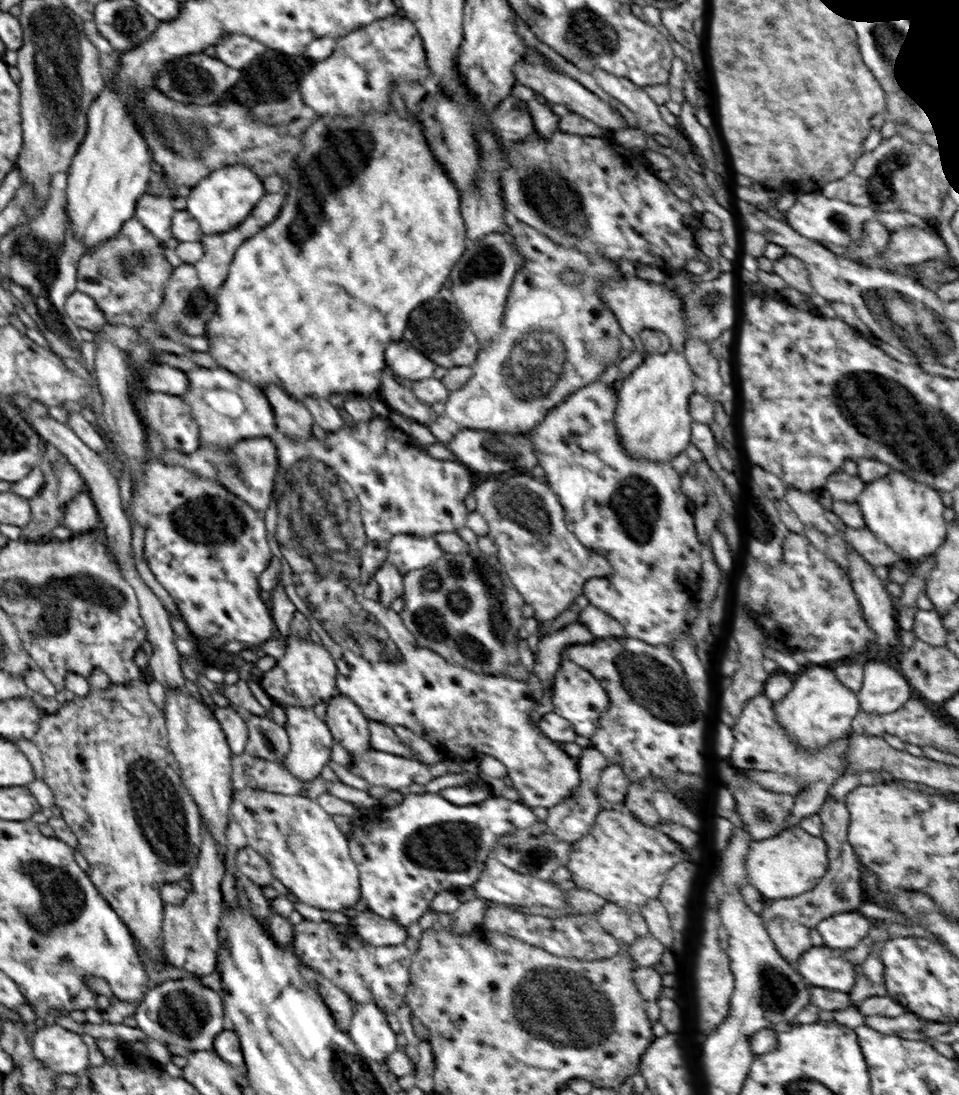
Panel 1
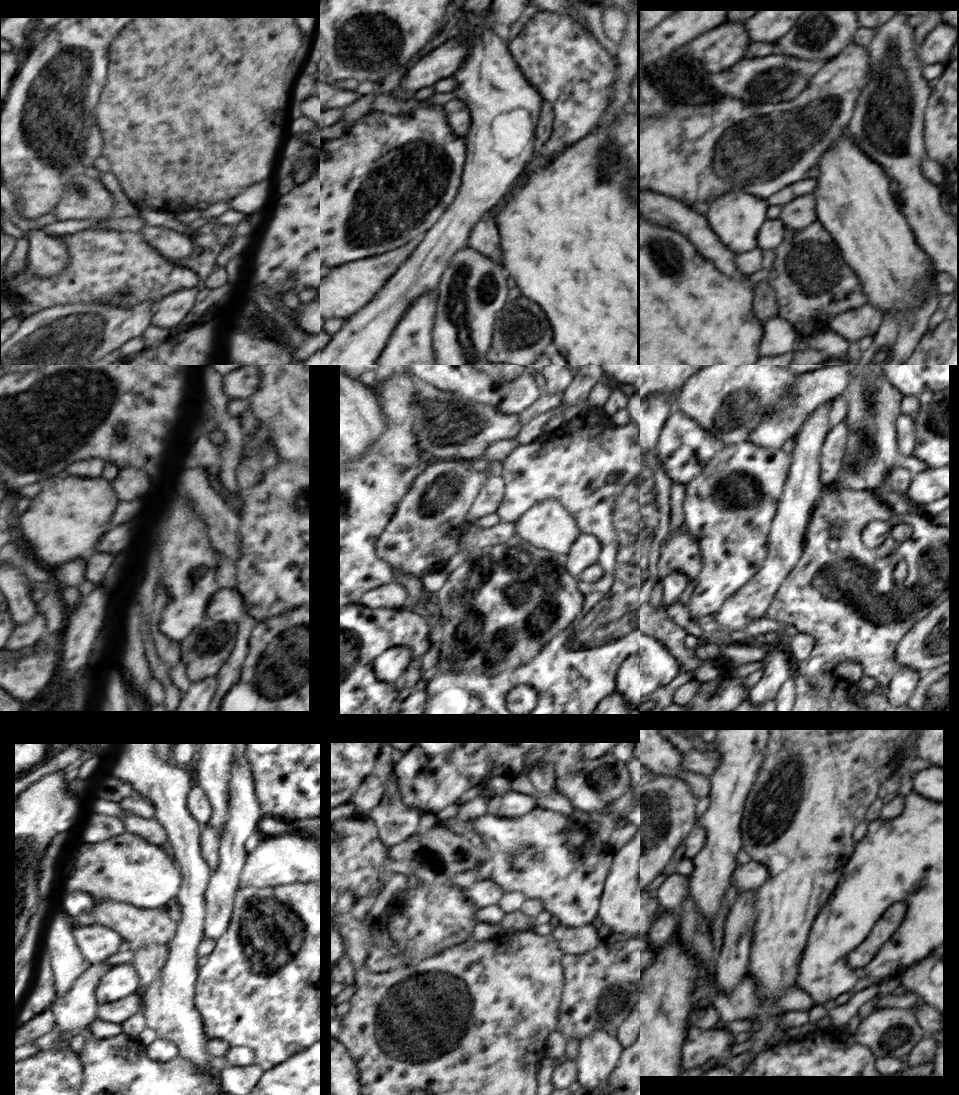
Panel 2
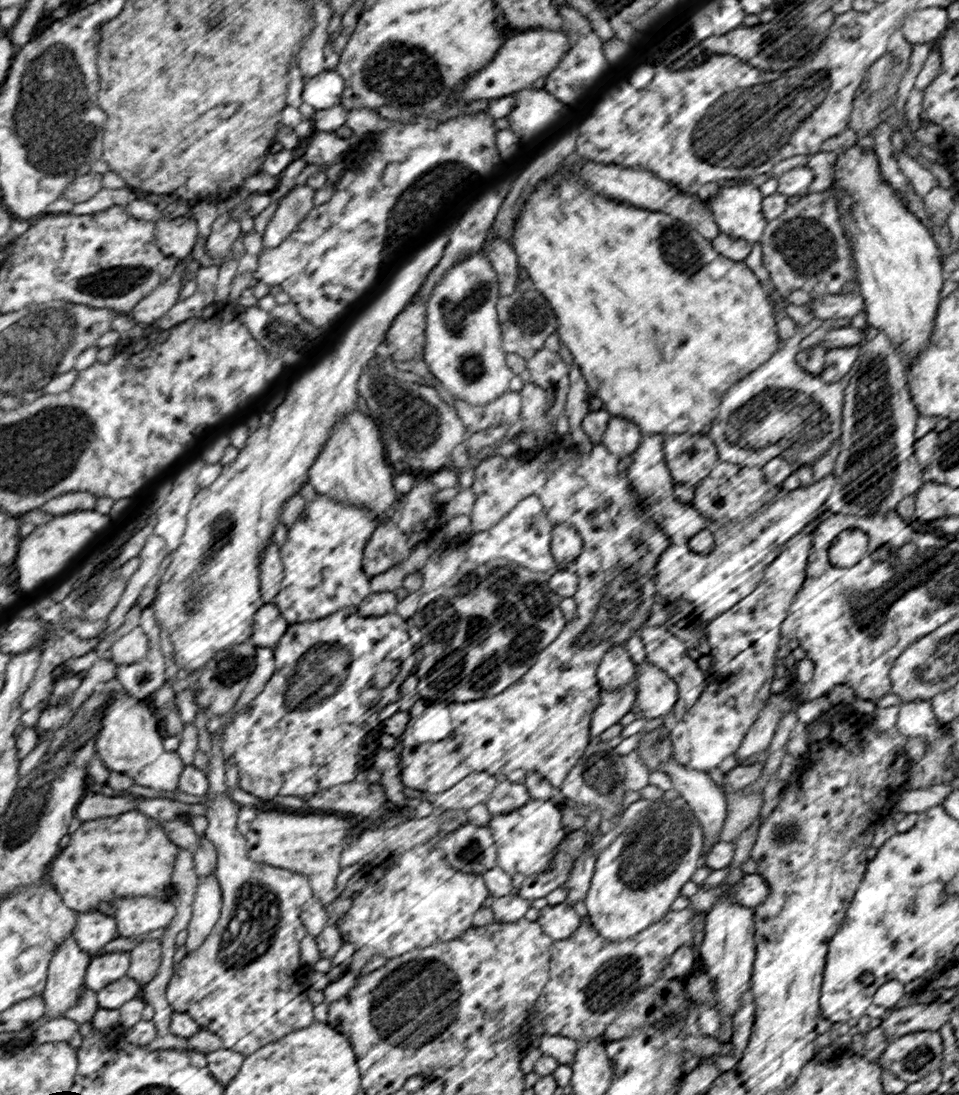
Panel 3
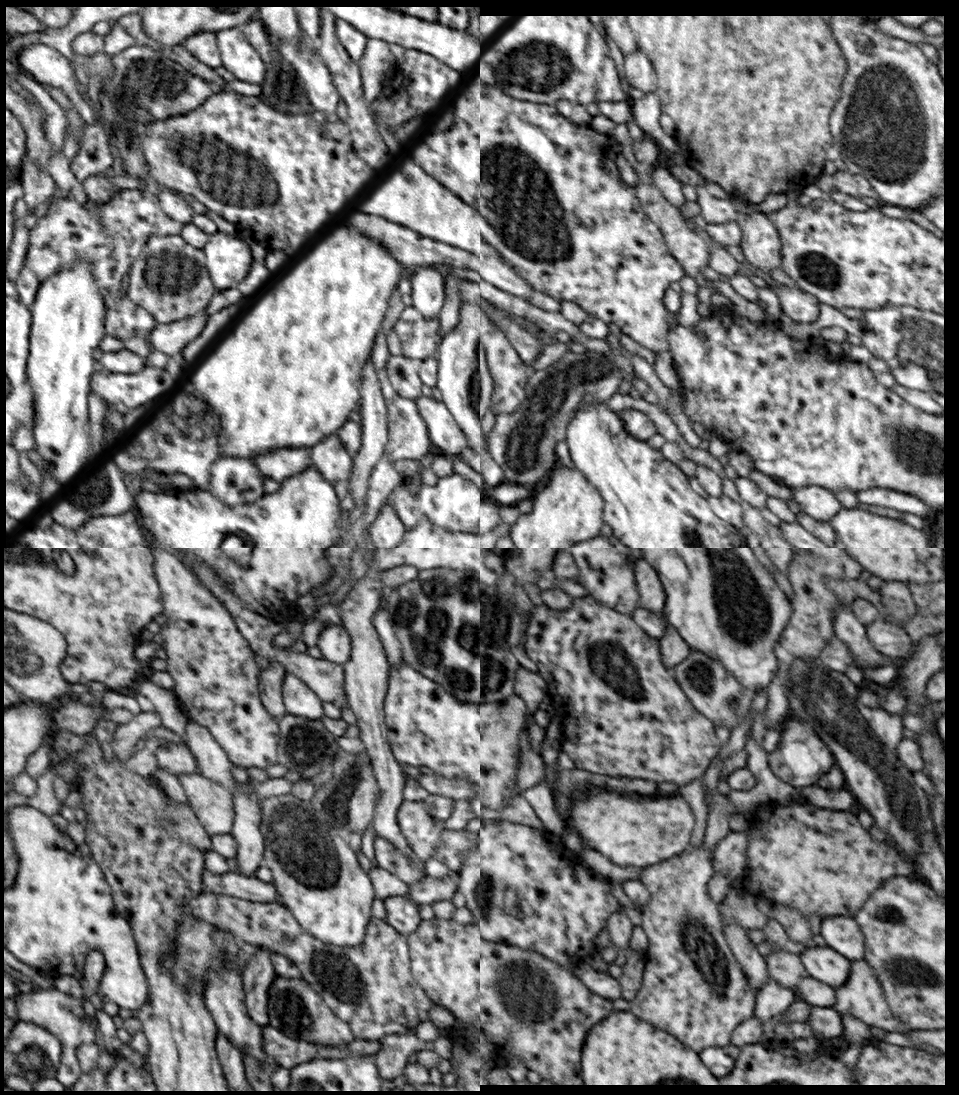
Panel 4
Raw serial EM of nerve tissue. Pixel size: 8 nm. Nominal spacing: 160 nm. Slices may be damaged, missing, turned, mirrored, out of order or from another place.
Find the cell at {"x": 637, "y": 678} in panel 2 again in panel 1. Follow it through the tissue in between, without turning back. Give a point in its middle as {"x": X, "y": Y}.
{"x": 350, "y": 729}

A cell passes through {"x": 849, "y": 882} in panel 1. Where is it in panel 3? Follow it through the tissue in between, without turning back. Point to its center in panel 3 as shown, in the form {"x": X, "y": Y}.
{"x": 133, "y": 916}

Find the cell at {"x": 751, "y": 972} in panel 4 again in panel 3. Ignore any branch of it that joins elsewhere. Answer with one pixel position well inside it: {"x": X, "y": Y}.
{"x": 207, "y": 905}

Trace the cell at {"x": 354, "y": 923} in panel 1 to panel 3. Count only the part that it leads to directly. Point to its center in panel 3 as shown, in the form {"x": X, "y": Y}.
{"x": 559, "y": 922}

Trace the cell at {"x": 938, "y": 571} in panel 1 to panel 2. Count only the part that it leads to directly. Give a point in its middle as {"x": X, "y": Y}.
{"x": 16, "y": 587}

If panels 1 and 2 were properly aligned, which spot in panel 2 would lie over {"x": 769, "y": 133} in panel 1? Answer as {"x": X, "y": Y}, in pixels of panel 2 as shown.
{"x": 194, "y": 156}

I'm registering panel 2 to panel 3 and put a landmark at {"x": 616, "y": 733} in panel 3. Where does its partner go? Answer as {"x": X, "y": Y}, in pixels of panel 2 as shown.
{"x": 624, "y": 748}

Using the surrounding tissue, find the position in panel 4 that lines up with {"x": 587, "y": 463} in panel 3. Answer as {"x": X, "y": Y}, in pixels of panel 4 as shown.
{"x": 364, "y": 469}

